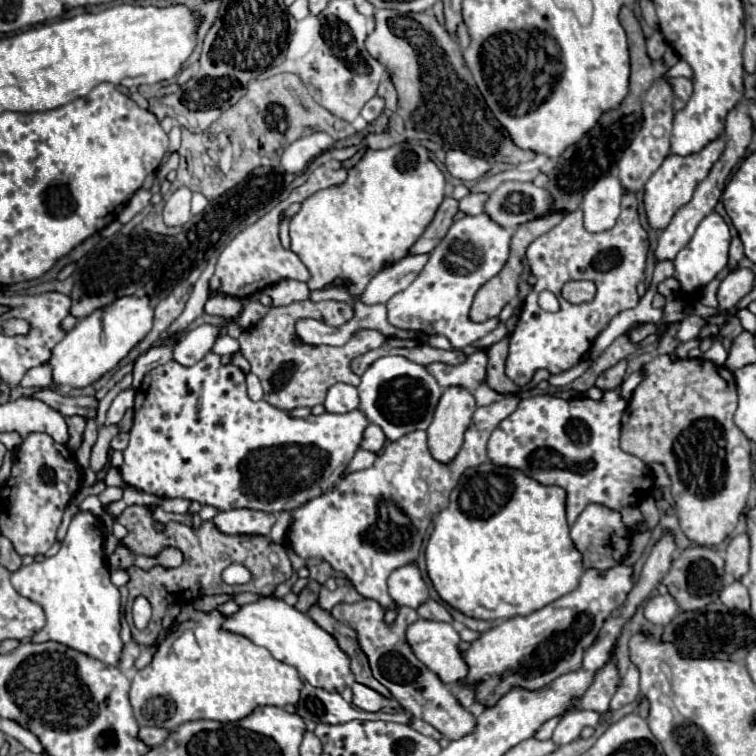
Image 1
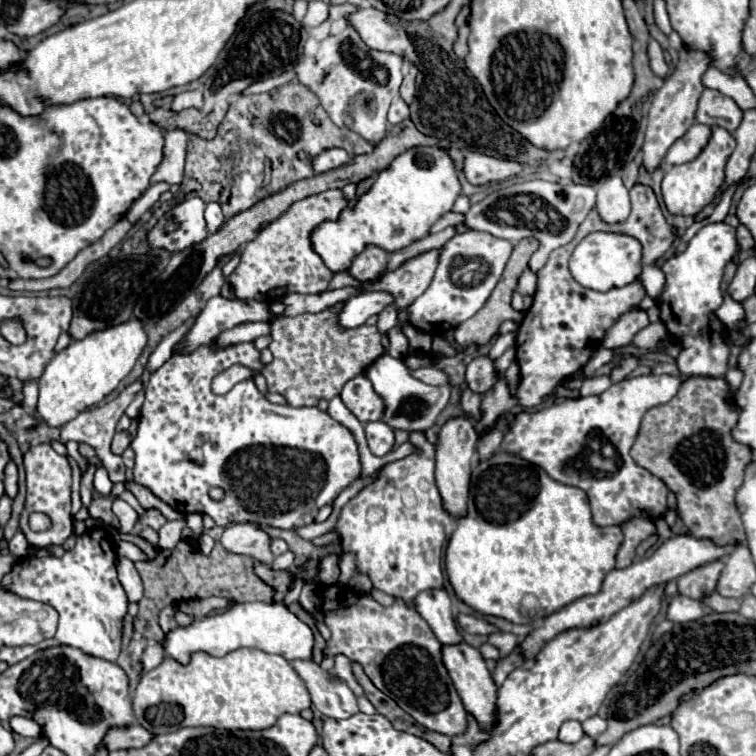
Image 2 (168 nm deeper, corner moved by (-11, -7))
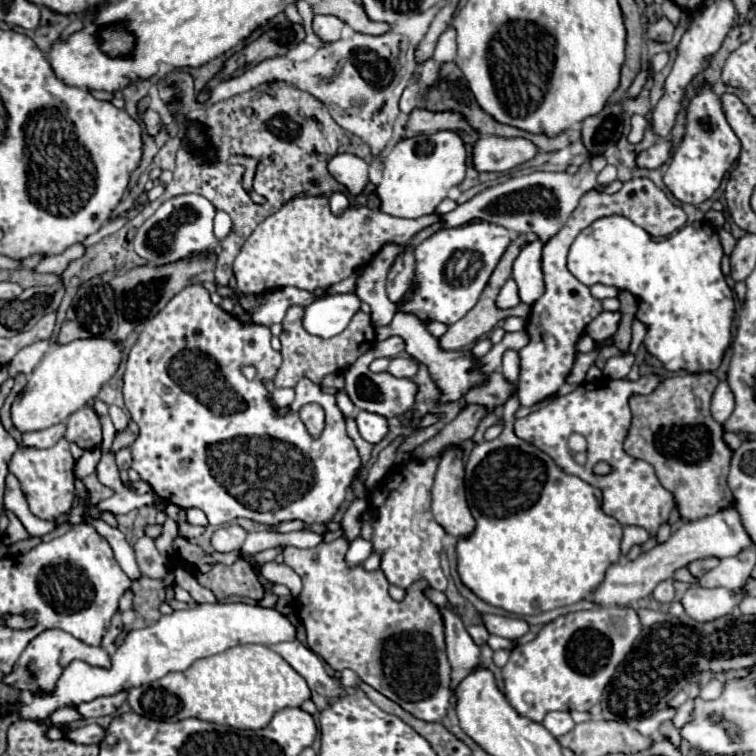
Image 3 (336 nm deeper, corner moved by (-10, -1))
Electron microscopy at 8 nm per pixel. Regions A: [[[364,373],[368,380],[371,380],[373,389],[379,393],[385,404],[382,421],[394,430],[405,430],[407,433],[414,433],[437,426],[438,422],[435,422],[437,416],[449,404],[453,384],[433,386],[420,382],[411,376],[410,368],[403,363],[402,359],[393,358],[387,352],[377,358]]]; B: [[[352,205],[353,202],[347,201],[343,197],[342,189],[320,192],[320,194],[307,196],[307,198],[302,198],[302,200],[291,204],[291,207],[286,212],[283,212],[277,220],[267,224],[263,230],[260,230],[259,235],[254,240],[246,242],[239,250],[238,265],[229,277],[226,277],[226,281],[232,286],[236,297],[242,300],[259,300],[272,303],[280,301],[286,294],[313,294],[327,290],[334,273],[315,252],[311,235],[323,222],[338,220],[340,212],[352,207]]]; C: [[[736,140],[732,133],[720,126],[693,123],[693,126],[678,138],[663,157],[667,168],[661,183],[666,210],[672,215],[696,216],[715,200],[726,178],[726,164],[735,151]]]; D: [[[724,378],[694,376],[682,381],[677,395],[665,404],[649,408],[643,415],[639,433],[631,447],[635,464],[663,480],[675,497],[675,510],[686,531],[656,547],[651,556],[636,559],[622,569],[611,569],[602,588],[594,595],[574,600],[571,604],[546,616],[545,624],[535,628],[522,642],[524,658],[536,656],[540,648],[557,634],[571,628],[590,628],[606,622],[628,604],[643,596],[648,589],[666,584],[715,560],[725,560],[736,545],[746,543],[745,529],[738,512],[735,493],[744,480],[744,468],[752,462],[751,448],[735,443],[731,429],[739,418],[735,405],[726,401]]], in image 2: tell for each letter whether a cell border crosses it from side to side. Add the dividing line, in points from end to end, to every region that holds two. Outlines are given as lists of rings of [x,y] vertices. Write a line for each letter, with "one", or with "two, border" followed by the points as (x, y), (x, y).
A: one
B: one
C: two, border (711, 127), (708, 140), (696, 156), (689, 161), (669, 167)
D: two, border (686, 531), (699, 537), (709, 537), (717, 543), (733, 543), (735, 545)

